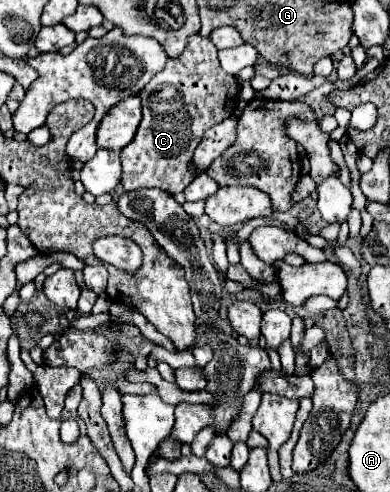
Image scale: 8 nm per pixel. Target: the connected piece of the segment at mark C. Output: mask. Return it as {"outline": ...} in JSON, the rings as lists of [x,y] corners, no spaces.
{"outline":[[[193,34],[177,58],[169,58],[159,76],[139,92],[143,118],[135,138],[121,150],[121,186],[123,190],[159,188],[169,194],[183,192],[193,180],[189,160],[205,130],[229,118],[239,100],[237,78],[223,72],[217,60],[217,48],[209,38]]]}

